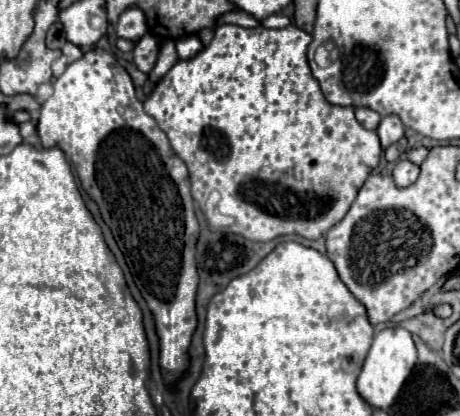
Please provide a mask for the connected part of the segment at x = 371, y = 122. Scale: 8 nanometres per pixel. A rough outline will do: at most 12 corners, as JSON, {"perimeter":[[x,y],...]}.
{"perimeter":[[366,107],[356,109],[362,127],[374,131],[380,115]]}

